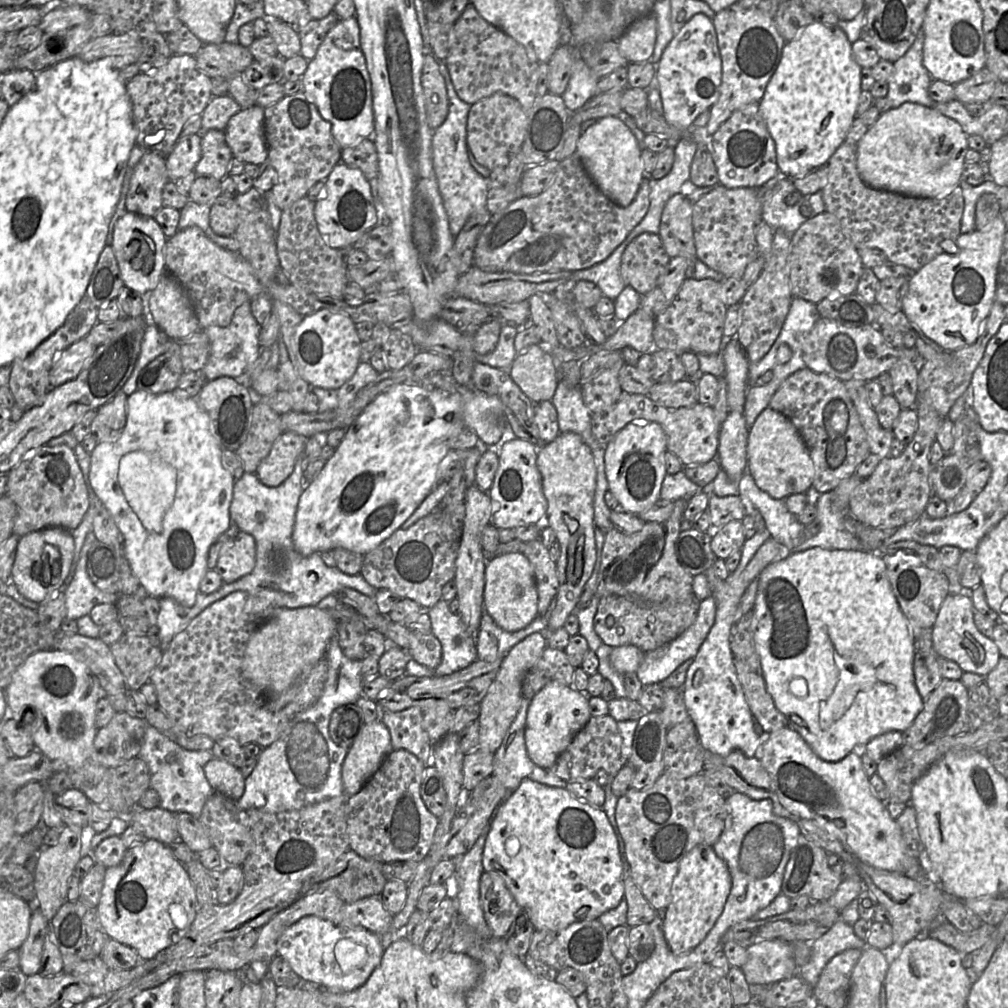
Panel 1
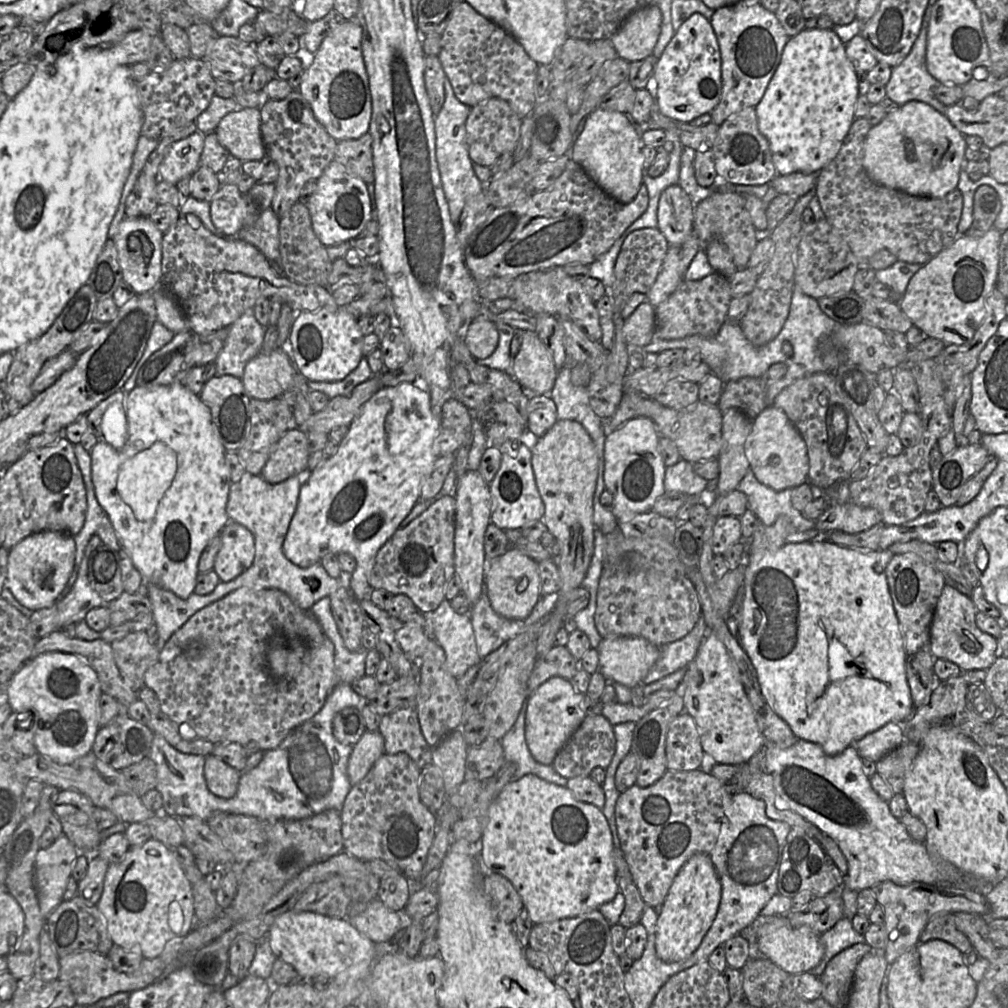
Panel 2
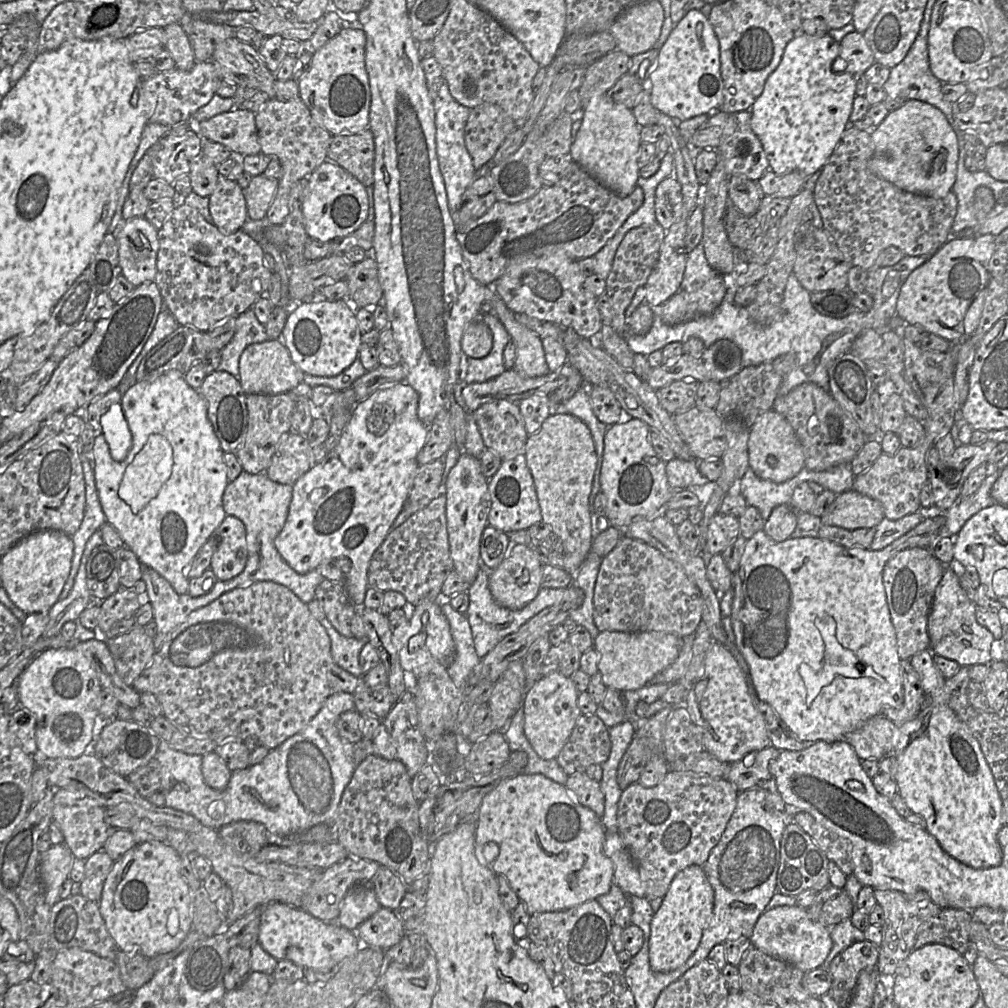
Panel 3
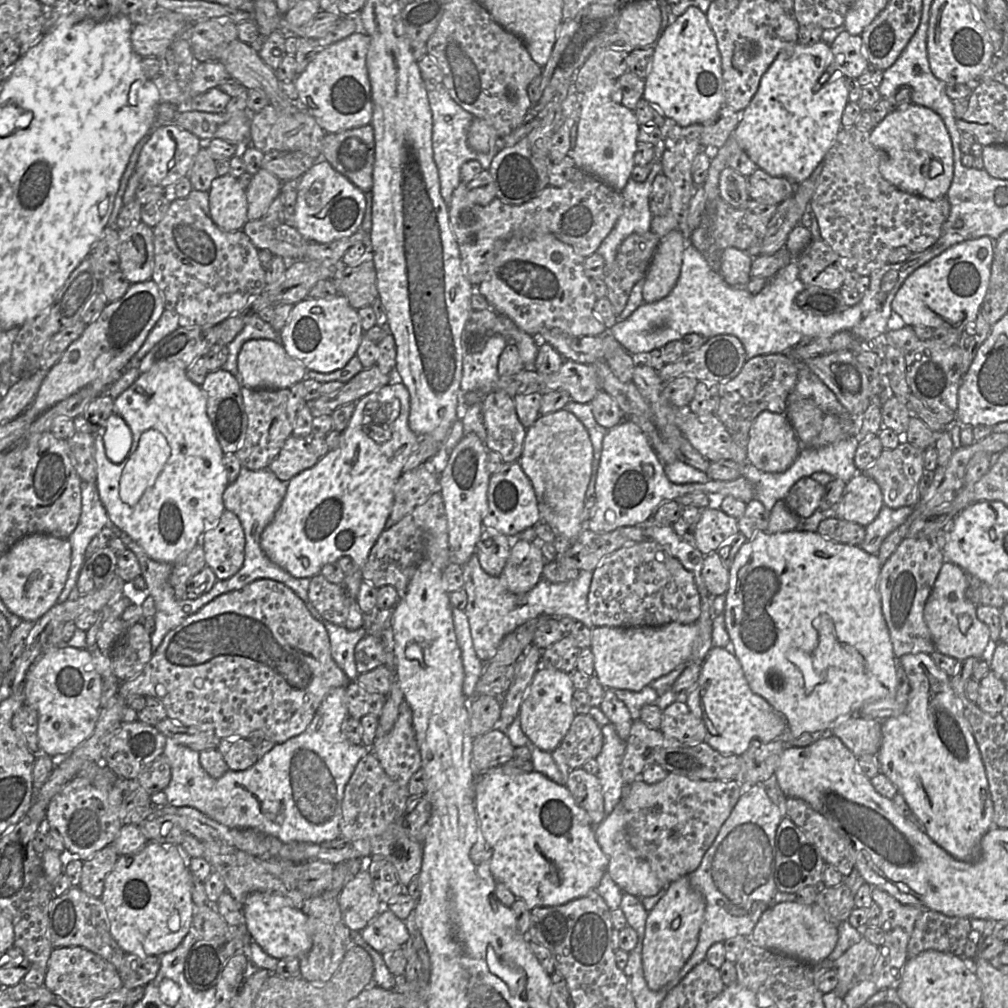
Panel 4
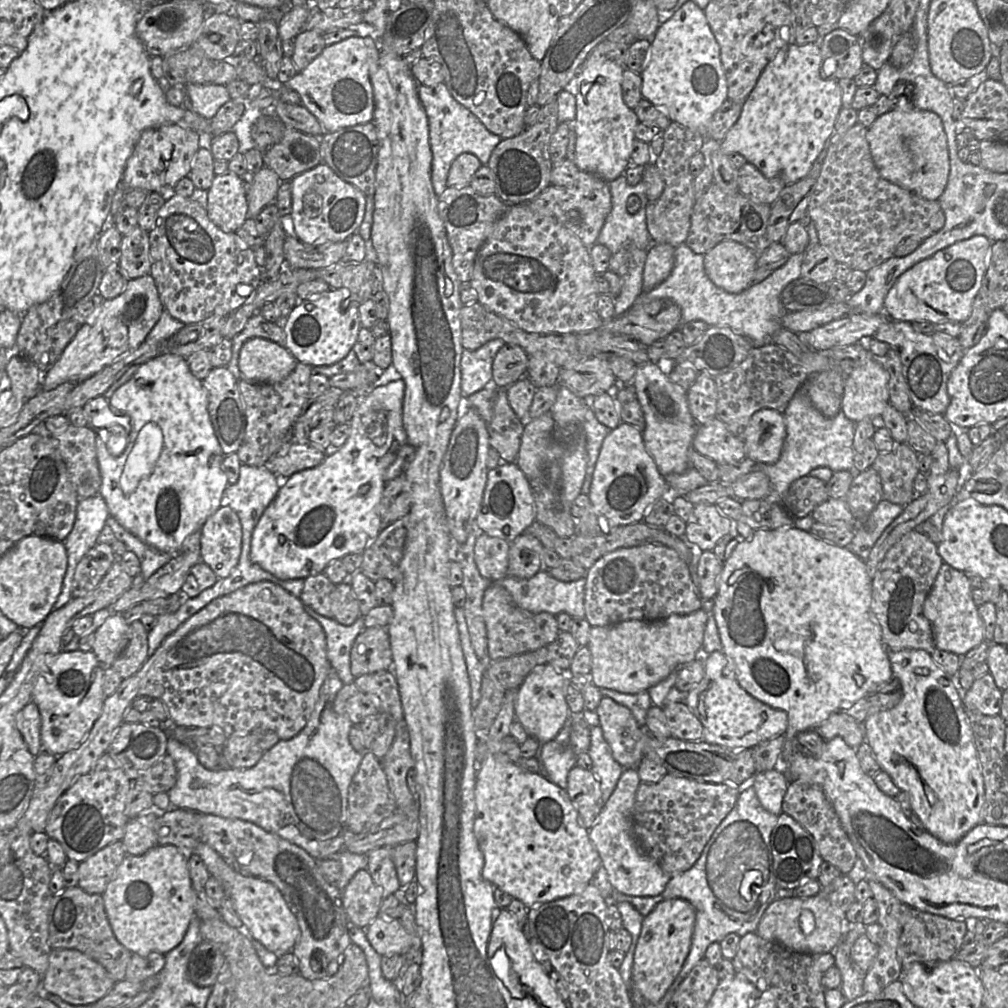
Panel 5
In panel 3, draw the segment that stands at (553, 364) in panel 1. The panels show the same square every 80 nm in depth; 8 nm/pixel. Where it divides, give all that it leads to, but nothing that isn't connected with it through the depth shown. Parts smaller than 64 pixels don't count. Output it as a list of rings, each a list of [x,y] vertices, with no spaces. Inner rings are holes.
[[[491,295],[493,312],[507,330],[510,340],[516,346],[514,369],[527,377],[539,377],[550,373],[539,335],[515,319],[499,295]]]

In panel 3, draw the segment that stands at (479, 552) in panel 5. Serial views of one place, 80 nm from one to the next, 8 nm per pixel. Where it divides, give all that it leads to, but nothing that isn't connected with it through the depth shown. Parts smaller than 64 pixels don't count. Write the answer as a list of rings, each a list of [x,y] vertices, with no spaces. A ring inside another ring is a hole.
[[[487,525],[481,537],[480,558],[488,568],[495,570],[514,545],[506,533]]]

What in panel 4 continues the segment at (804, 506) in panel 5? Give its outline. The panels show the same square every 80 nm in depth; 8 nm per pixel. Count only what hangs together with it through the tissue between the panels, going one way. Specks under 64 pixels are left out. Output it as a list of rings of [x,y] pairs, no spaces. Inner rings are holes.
[[[810,476],[803,477],[790,488],[783,501],[797,516],[806,518],[819,509],[824,489],[823,485]]]

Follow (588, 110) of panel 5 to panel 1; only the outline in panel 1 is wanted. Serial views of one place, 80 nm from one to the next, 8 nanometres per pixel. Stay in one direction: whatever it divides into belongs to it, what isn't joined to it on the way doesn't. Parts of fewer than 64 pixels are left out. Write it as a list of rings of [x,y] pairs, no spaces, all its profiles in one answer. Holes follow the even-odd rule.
[[[606,116],[581,133],[575,154],[598,189],[612,202],[626,207],[635,198],[641,181],[644,179],[641,149],[637,141],[617,116]]]

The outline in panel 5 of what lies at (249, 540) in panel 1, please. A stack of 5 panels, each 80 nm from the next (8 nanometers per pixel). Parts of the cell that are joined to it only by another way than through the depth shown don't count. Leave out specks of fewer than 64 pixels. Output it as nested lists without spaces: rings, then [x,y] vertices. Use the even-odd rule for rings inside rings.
[[[223,503],[201,528],[200,556],[218,578],[227,577],[238,564],[242,528],[237,513]]]

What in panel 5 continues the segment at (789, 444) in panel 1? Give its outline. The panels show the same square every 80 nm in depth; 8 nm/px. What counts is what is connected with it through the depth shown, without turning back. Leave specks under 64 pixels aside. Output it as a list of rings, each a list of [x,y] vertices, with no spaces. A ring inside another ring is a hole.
[[[767,408],[756,411],[744,432],[746,457],[756,463],[776,463],[780,458],[785,436],[782,414]]]

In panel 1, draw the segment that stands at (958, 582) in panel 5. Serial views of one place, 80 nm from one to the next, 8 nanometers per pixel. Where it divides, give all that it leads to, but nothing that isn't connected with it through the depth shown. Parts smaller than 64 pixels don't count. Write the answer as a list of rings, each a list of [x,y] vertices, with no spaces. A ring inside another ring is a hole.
[[[948,593],[932,627],[932,647],[939,657],[954,661],[963,672],[985,677],[995,668],[1001,656],[994,641],[975,626],[973,613],[969,593]]]

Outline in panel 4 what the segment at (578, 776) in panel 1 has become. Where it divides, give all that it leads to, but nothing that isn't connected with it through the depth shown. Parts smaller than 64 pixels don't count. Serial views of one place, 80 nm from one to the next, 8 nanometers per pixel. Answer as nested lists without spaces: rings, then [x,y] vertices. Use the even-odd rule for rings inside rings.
[[[576,714],[574,716],[569,730],[560,744],[566,763],[571,770],[581,768],[586,761],[595,759],[601,752],[602,746],[601,727],[589,714]]]

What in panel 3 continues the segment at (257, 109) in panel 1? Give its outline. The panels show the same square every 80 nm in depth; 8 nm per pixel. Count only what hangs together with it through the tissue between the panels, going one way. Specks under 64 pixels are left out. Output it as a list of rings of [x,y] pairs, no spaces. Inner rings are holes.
[[[235,107],[231,111],[201,122],[192,116],[188,123],[189,128],[204,140],[224,145],[236,157],[256,155],[261,152],[255,113],[250,110]]]

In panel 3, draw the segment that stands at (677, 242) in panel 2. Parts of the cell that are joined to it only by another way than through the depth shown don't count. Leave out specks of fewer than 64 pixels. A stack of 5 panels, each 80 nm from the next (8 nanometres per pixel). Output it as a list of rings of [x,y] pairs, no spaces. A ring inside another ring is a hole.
[[[675,176],[662,180],[655,192],[655,216],[657,223],[667,231],[681,216],[683,196]]]

